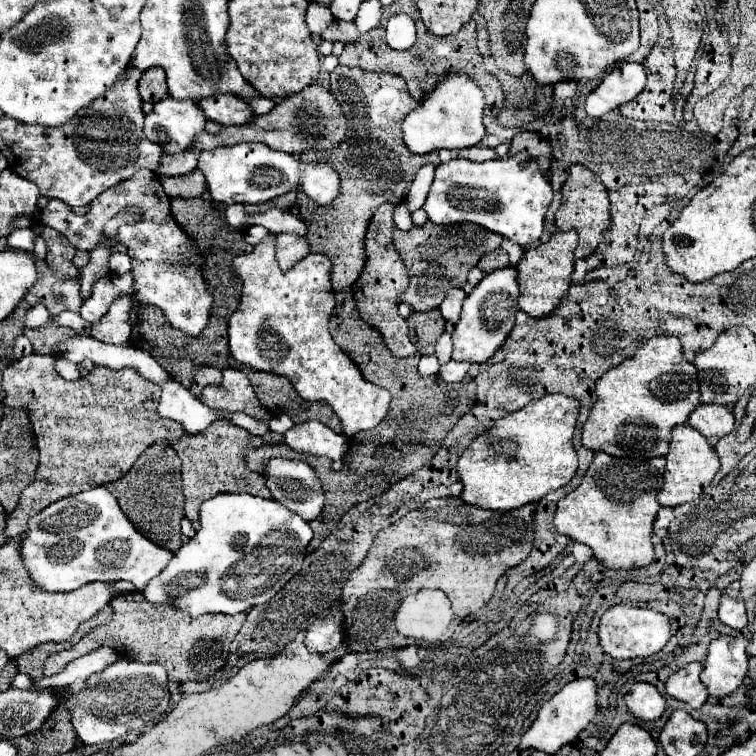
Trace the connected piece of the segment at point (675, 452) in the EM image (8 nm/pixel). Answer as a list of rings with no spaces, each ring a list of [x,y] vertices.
[[[677,425],[673,427],[673,437],[667,453],[667,465],[665,465],[665,483],[659,491],[659,503],[663,507],[677,507],[687,501],[695,501],[703,495],[703,491],[711,485],[715,473],[719,471],[719,457],[715,449],[709,445],[709,441],[691,425]]]

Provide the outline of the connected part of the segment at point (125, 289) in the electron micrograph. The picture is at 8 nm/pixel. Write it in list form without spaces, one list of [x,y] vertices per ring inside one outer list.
[[[111,273],[111,277],[109,275],[101,277],[93,287],[91,297],[83,303],[79,315],[89,323],[97,323],[109,311],[113,299],[129,293],[131,287],[133,287],[131,273],[125,273],[121,277],[113,275],[113,273]]]

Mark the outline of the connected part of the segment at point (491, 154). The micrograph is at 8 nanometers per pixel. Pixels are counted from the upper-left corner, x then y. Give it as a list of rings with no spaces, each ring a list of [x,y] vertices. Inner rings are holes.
[[[475,145],[475,147],[461,149],[461,151],[459,151],[459,157],[469,159],[469,161],[491,161],[491,159],[497,159],[497,153],[495,153],[495,149],[491,149],[491,147]]]

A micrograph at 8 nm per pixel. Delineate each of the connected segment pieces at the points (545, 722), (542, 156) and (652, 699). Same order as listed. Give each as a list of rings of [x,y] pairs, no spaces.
[[[591,677],[575,679],[567,683],[559,693],[555,693],[539,711],[533,725],[521,737],[519,749],[535,749],[545,753],[555,753],[563,745],[577,739],[577,735],[595,719],[597,715],[597,683]]]
[[[521,131],[521,133],[517,133],[513,137],[513,141],[511,141],[509,155],[521,153],[521,151],[525,151],[527,155],[531,155],[539,163],[539,169],[543,173],[549,171],[551,161],[553,161],[553,147],[551,147],[551,143],[543,135],[533,133],[533,131]]]
[[[635,683],[625,695],[625,703],[639,721],[657,721],[667,707],[665,697],[651,683]]]

